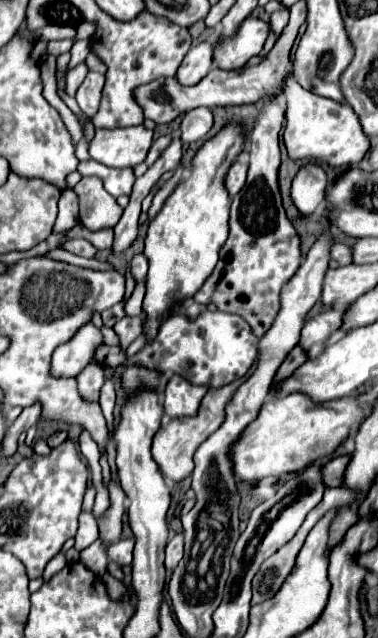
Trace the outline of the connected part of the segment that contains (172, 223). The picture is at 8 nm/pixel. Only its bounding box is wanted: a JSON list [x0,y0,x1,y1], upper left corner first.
[142,124,242,342]

